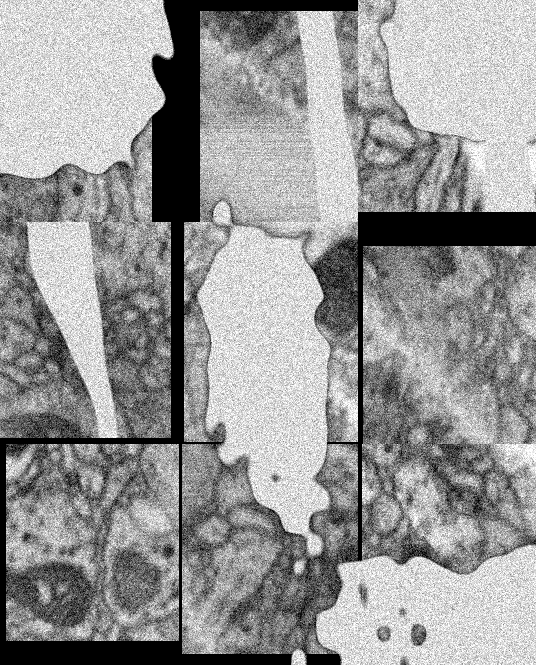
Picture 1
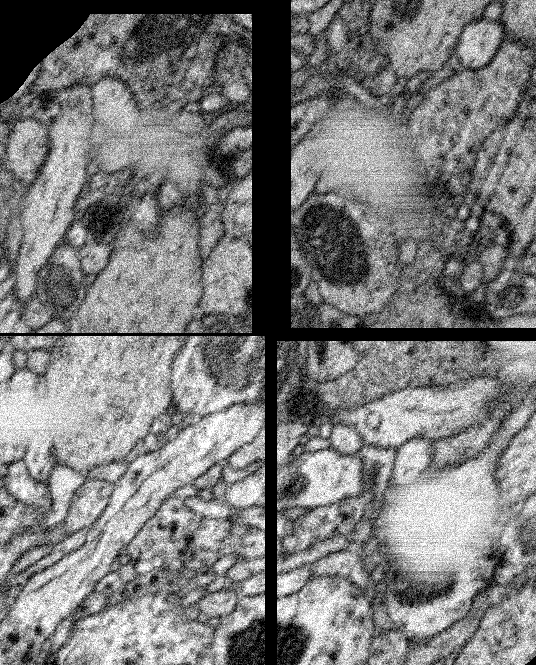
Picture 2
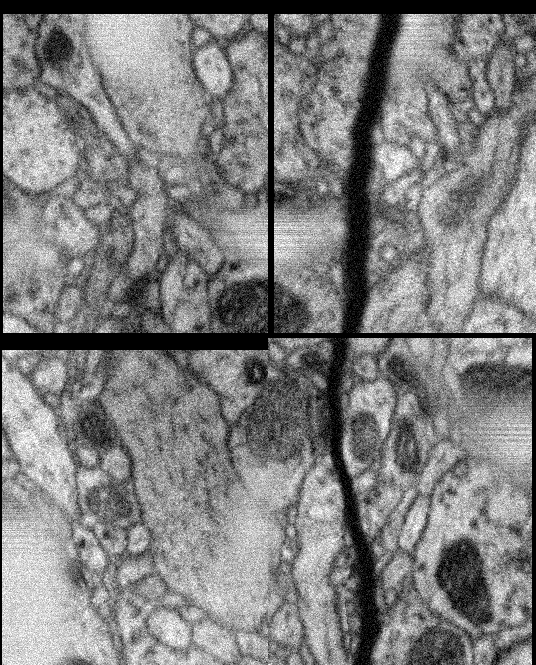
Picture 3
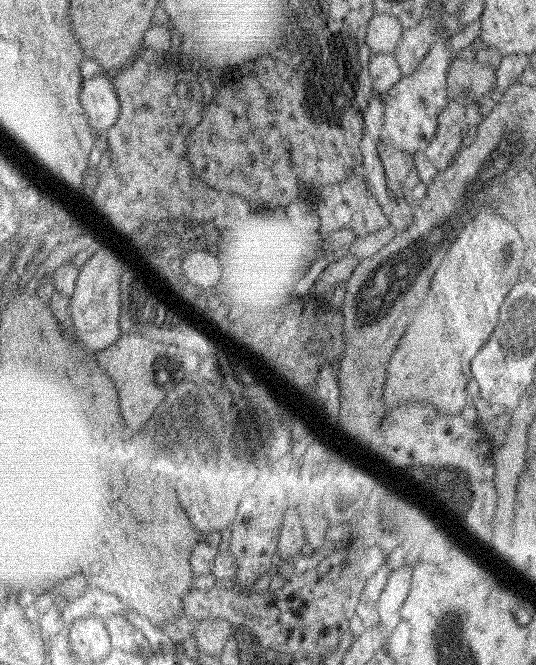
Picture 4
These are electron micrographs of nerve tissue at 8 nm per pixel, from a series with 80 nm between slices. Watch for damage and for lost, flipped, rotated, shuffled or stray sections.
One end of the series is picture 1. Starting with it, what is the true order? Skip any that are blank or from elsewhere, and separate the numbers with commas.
1, 2, 3, 4

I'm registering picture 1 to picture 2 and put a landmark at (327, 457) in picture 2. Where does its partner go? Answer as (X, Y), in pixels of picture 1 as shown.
(221, 556)

